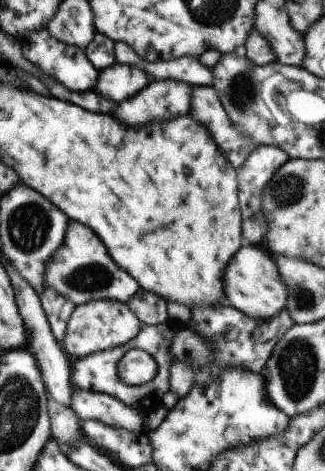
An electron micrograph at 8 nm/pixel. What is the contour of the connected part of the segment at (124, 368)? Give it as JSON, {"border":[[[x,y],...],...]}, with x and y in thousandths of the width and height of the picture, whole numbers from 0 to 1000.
{"border":[[[400,741],[366,764],[360,792],[372,809],[406,820],[434,817],[477,800],[483,773],[449,745]]]}

